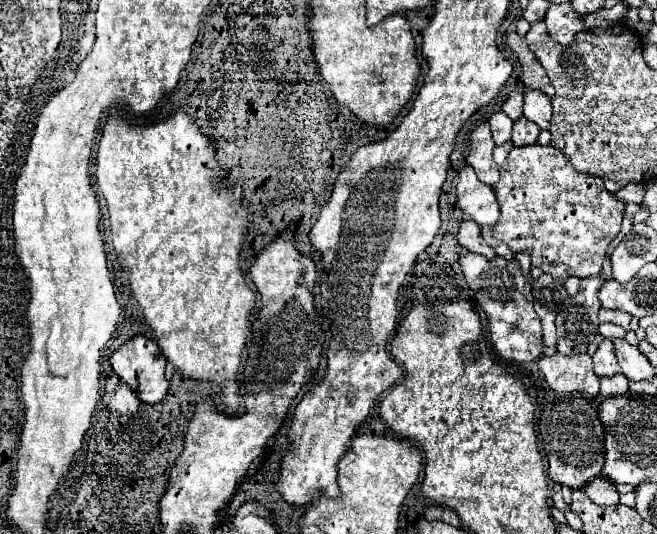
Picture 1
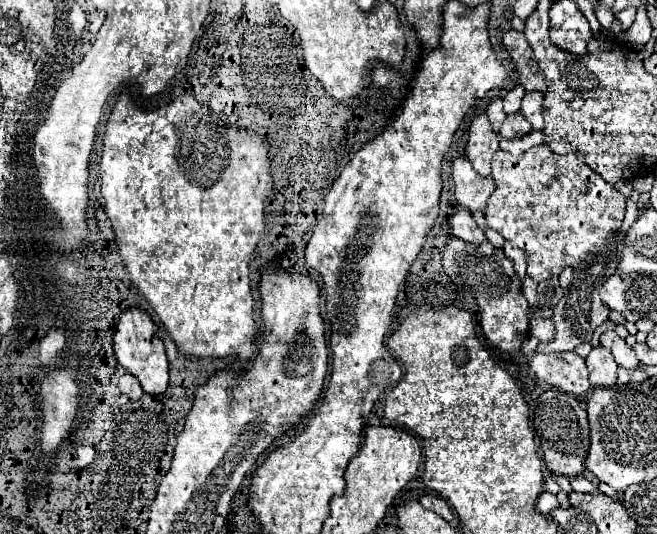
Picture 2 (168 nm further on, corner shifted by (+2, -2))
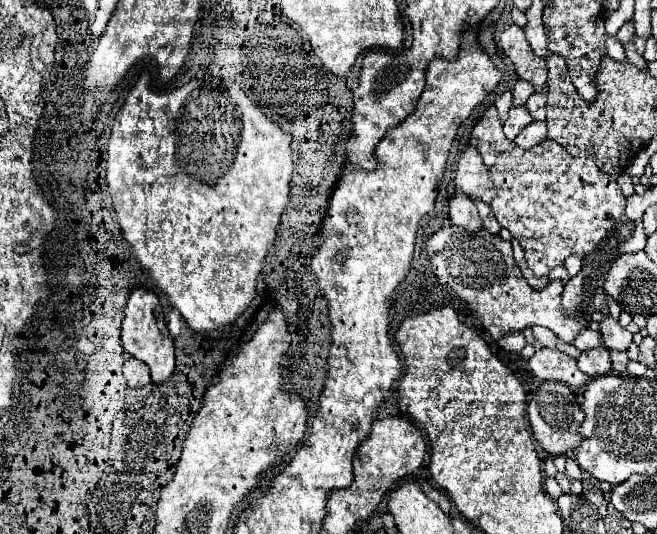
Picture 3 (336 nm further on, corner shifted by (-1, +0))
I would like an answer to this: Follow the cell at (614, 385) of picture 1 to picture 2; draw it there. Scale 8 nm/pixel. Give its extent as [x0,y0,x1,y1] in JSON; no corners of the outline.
[585,347,617,387]

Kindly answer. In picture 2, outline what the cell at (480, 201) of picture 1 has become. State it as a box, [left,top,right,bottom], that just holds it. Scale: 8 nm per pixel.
[451,157,495,211]

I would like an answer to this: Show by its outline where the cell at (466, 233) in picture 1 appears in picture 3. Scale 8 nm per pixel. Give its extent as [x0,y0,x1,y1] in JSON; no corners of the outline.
[448,195,482,231]

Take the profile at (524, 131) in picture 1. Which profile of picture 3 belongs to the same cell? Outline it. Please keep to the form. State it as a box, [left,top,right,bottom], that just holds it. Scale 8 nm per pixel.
[504,105,534,141]

